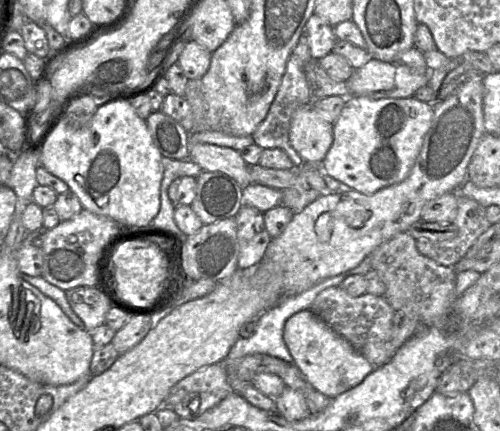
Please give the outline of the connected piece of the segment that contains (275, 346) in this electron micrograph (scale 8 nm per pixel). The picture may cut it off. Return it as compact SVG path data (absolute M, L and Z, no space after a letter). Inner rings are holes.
M365 258L356 267L348 271L345 271L339 275L326 278L316 283L315 285L313 285L312 287L310 287L309 289L307 289L299 295L290 298L283 298L276 306L261 314L257 319L254 320L256 321L256 330L253 336L249 338L239 338L230 349L227 357L221 362L224 362L224 364L226 364L227 369L227 364L232 364L235 360L238 360L247 355L267 354L272 357L282 359L288 364L293 364L293 358L283 340L283 327L285 325L286 320L299 311L307 309L309 310L316 296L323 290L331 286L338 286L345 278L347 278L350 275L365 275L371 270L372 266L370 259Z

